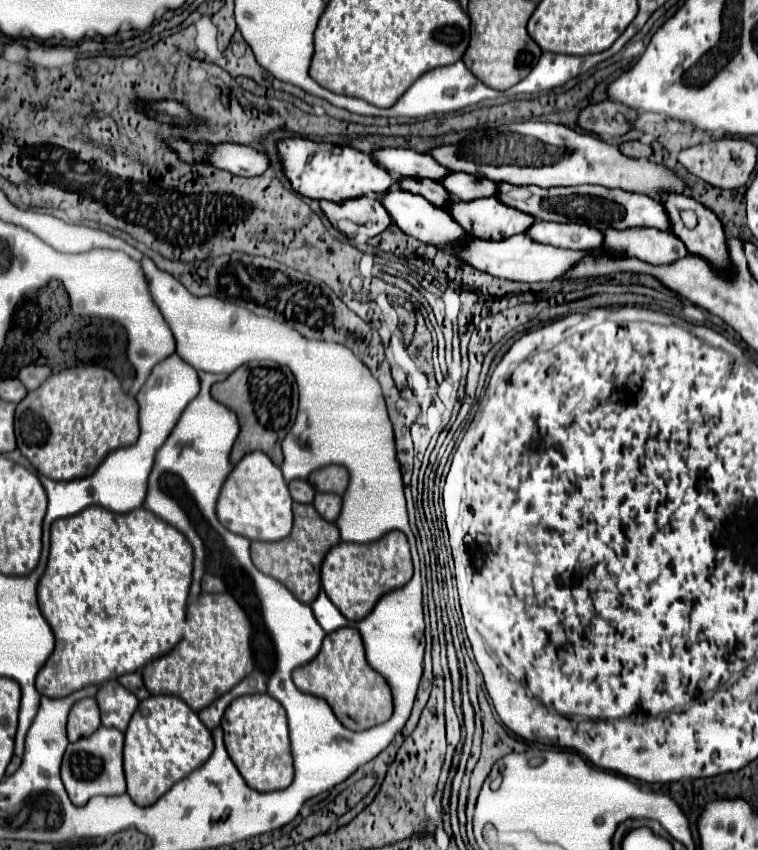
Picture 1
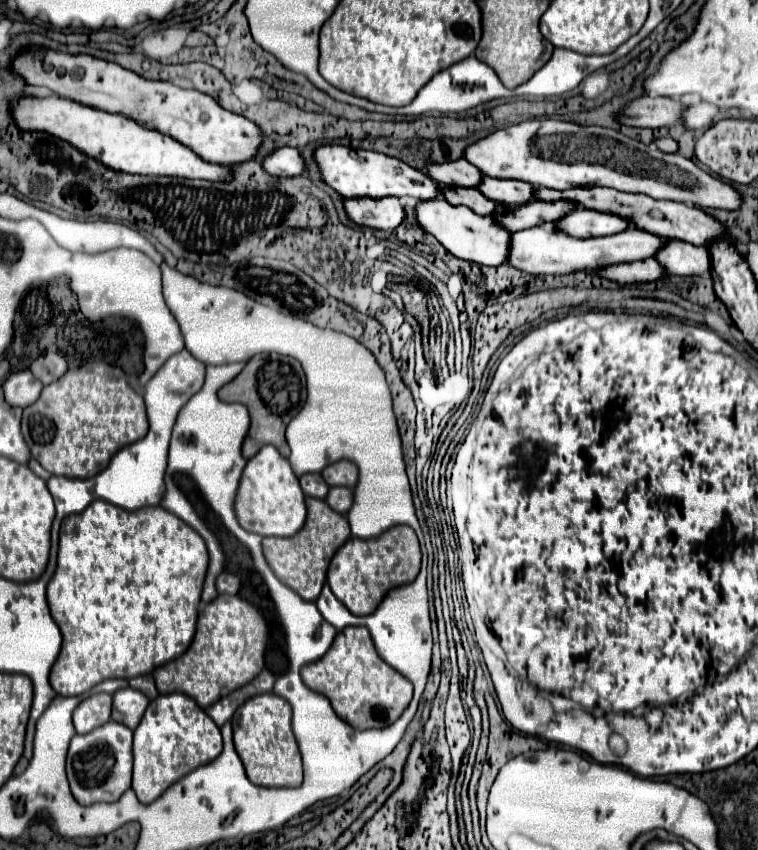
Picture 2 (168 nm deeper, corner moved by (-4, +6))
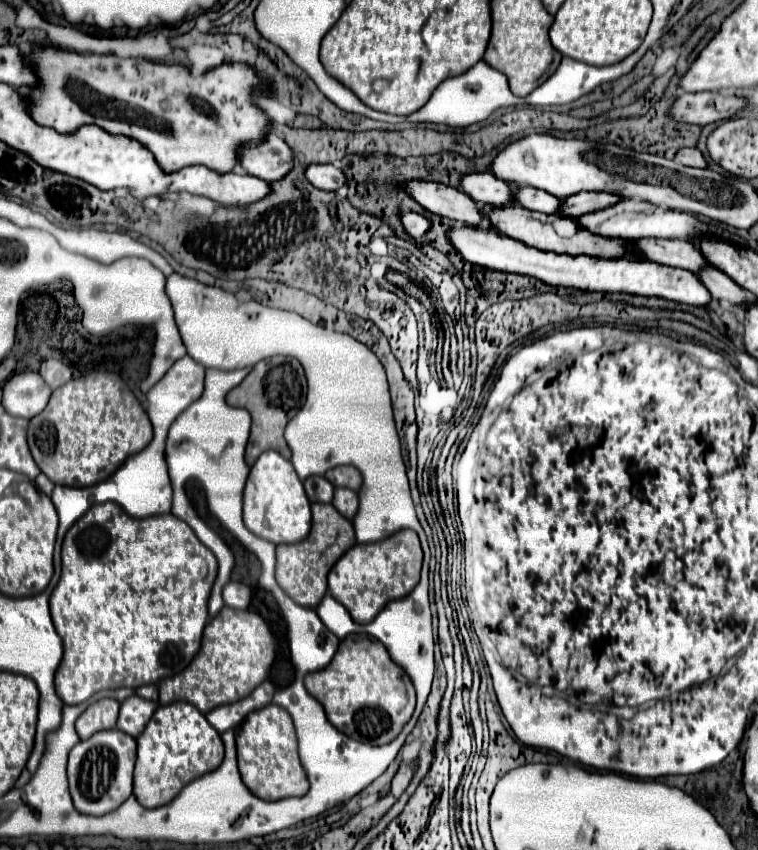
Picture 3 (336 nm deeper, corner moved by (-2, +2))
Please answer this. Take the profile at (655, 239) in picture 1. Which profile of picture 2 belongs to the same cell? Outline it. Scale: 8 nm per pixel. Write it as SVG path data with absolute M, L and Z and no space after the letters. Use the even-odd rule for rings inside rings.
M669 240L669 244L665 244L661 252L657 252L655 260L663 268L669 268L669 274L679 276L703 274L711 264L707 248L697 248L695 244L685 244L681 240Z

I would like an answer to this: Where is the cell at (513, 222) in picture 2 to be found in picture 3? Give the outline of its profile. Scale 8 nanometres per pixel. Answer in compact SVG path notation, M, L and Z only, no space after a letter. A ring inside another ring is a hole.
M579 192L579 194L565 198L563 216L579 218L587 212L597 212L597 210L609 208L609 206L617 204L619 200L621 200L621 196L615 196L611 192Z

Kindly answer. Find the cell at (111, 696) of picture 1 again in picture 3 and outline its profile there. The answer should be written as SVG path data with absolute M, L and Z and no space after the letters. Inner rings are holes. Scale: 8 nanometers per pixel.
M131 696L121 704L117 728L127 732L129 736L137 738L143 732L143 728L147 726L147 722L151 720L151 716L155 714L155 710L157 710L157 702L143 700L139 696Z

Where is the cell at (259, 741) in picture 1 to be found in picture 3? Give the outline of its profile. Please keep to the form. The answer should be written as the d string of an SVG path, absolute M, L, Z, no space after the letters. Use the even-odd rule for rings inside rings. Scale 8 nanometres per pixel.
M269 704L251 712L237 728L237 758L239 772L245 786L263 800L279 800L291 796L305 796L309 792L309 780L297 754L297 736L293 720L281 706Z

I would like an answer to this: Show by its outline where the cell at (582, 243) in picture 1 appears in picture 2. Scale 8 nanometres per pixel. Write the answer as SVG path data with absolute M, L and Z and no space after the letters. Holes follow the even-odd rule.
M575 208L573 212L569 212L569 216L563 216L561 220L553 222L555 232L561 232L573 238L611 236L611 234L623 232L627 226L629 222L615 214L605 214L605 212L585 210L585 208Z

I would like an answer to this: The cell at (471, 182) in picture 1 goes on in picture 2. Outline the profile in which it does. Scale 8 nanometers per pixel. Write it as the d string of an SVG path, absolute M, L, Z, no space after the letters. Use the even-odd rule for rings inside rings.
M481 176L481 184L477 186L483 196L489 200L501 200L501 204L525 204L533 200L533 186L519 180L499 180L491 176Z

